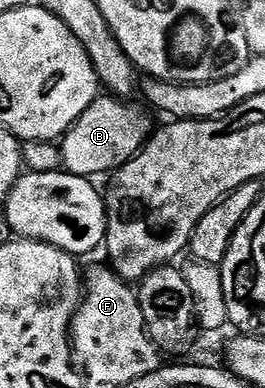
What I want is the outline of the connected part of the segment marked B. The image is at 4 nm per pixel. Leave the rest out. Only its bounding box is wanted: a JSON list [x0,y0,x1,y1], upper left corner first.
[61,97,153,177]

